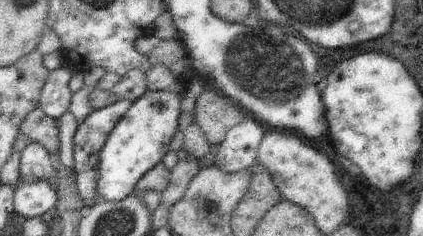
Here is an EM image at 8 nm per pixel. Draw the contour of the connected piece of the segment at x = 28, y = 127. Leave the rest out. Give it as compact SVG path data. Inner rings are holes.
M38 106L33 109L20 126L20 133L27 135L32 142L41 143L51 155L58 154L58 128L54 120L48 117Z

